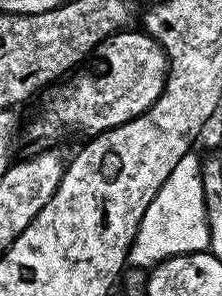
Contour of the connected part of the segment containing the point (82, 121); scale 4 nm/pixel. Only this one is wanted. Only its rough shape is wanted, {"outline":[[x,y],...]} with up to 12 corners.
{"outline":[[150,33],[101,42],[33,121],[53,141],[105,133],[163,95],[169,56]]}

